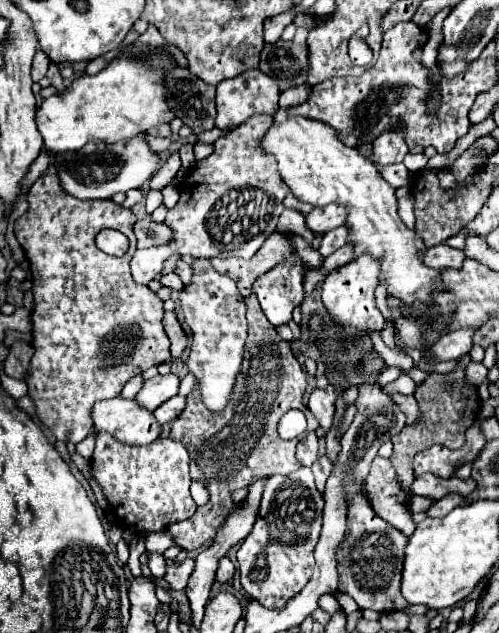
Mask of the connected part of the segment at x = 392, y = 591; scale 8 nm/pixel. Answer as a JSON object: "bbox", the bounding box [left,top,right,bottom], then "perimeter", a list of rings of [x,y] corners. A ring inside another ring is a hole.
{"bbox":[338,491,408,613],"perimeter":[[[360,491],[348,509],[348,529],[346,537],[338,547],[338,575],[340,575],[340,593],[350,595],[360,609],[374,609],[380,613],[396,611],[408,603],[400,595],[400,573],[404,561],[404,545],[408,537],[390,527],[386,521],[378,519],[370,503]]]}

